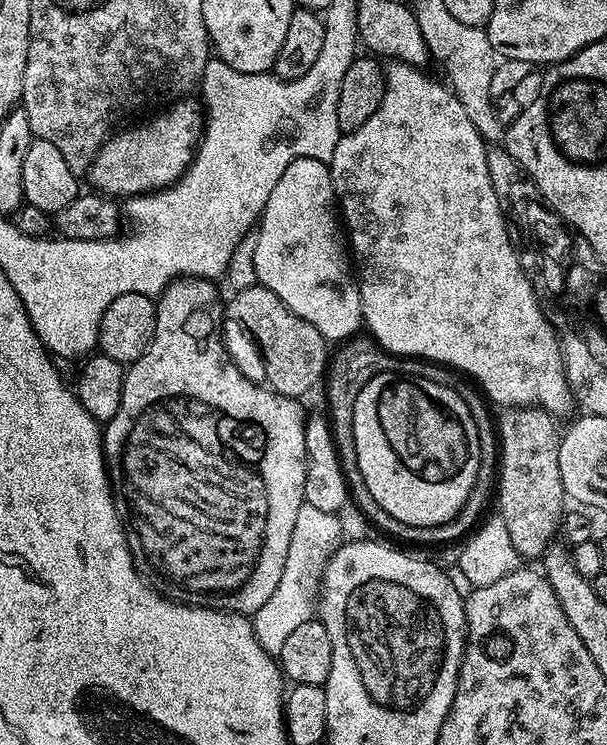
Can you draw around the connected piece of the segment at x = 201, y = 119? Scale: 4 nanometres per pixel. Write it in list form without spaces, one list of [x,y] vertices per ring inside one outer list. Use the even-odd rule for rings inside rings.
[[[185,98],[169,103],[163,110],[157,111],[160,113],[153,120],[148,120],[145,124],[138,125],[137,128],[128,128],[125,132],[117,131],[109,135],[104,145],[98,150],[96,157],[92,159],[92,164],[86,173],[87,179],[92,179],[92,184],[96,187],[93,189],[109,198],[121,198],[120,196],[131,198],[145,192],[159,192],[160,189],[168,188],[176,183],[192,165],[206,127],[205,113],[201,105],[199,103],[196,105],[194,101],[195,99]]]

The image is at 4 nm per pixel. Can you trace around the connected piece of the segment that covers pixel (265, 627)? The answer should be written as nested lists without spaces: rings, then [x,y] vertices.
[[[303,504],[298,510],[298,518],[294,518],[294,534],[290,534],[290,550],[286,550],[286,566],[282,570],[282,578],[278,582],[274,594],[262,602],[262,606],[251,617],[252,628],[256,631],[256,637],[260,645],[273,654],[279,654],[282,646],[286,643],[286,638],[295,630],[302,626],[302,622],[313,619],[318,608],[318,593],[320,582],[324,575],[324,567],[328,564],[328,557],[340,547],[342,537],[340,537],[340,519],[335,512],[317,510],[315,506]]]

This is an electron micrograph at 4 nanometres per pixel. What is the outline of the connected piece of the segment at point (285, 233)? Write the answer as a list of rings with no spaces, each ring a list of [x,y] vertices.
[[[298,158],[290,162],[290,166],[286,166],[286,174],[282,174],[278,186],[270,190],[270,198],[258,221],[255,236],[256,249],[252,252],[252,268],[256,271],[255,283],[278,294],[284,305],[294,314],[298,314],[298,318],[310,322],[310,326],[314,326],[314,330],[318,330],[318,334],[322,334],[325,341],[343,342],[361,331],[364,315],[360,305],[358,280],[350,259],[346,232],[338,219],[336,188],[332,184],[332,174],[325,161]]]

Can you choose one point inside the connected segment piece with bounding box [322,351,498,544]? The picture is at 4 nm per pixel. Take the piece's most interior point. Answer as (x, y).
(467, 519)

